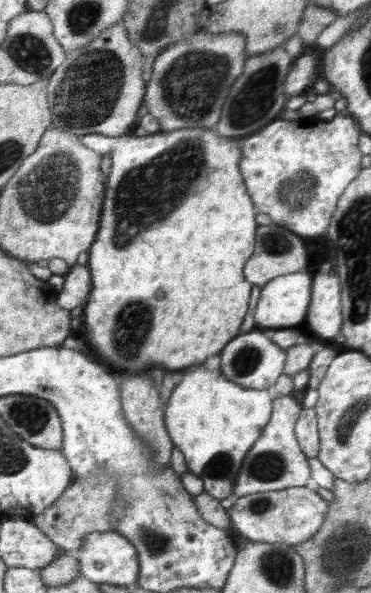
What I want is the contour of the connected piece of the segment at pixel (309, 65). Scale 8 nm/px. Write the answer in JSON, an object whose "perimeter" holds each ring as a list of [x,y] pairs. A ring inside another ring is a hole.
{"perimeter":[[[303,52],[294,59],[293,69],[286,75],[284,82],[284,95],[288,99],[300,96],[300,93],[315,81],[318,64],[319,57],[310,53]]]}

